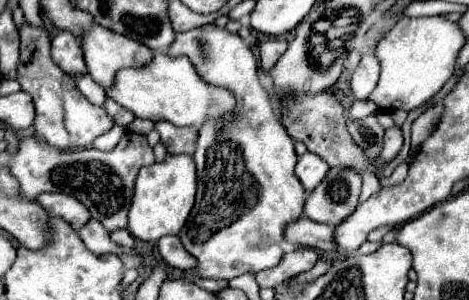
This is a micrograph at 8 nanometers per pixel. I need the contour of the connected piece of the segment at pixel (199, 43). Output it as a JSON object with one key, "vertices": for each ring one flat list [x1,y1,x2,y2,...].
{"vertices":[[214,24,176,34,176,40,168,48,168,56,188,56,206,82,232,90,238,100,232,118,208,122,208,126,200,128,194,154,198,168,196,204,178,236,182,238,184,248,198,258,198,272,202,278,232,280,246,272,258,274,260,270,274,268,284,256,284,228,302,216,306,190,294,174,294,166,298,162,294,140,280,124,268,92,258,82,256,58,238,34,232,34,226,28,218,28]]}

